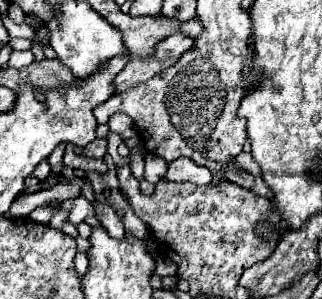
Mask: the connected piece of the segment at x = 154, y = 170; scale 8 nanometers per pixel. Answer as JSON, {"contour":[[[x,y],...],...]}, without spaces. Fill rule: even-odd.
{"contour":[[[146,154],[146,170],[144,170],[144,178],[152,184],[156,184],[168,170],[168,162],[156,154]]]}

